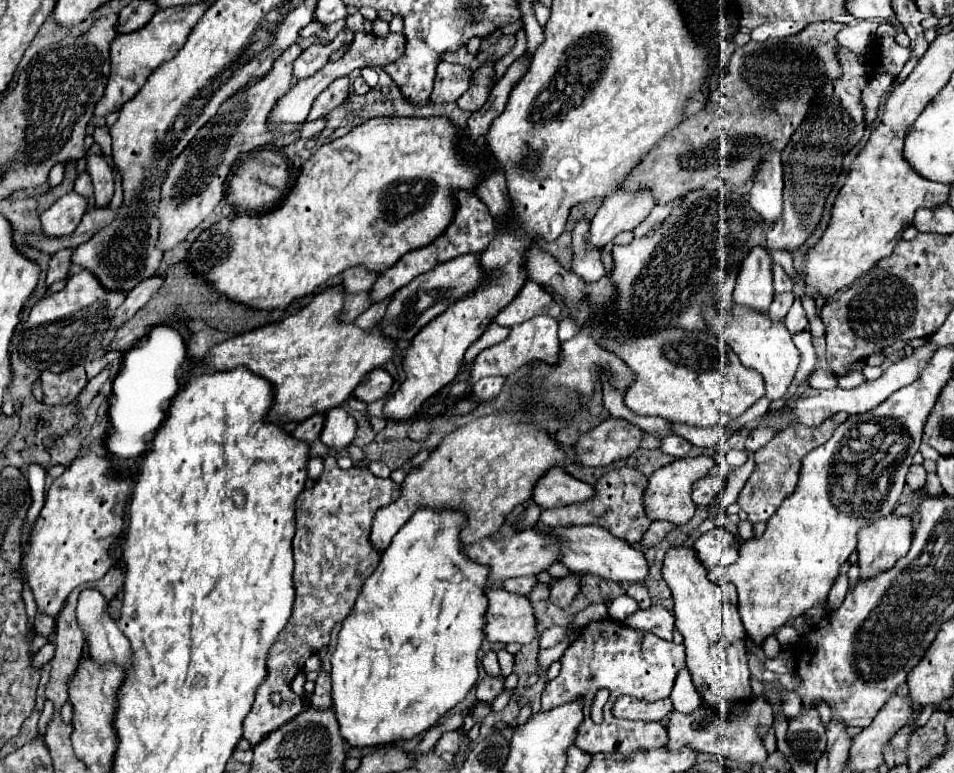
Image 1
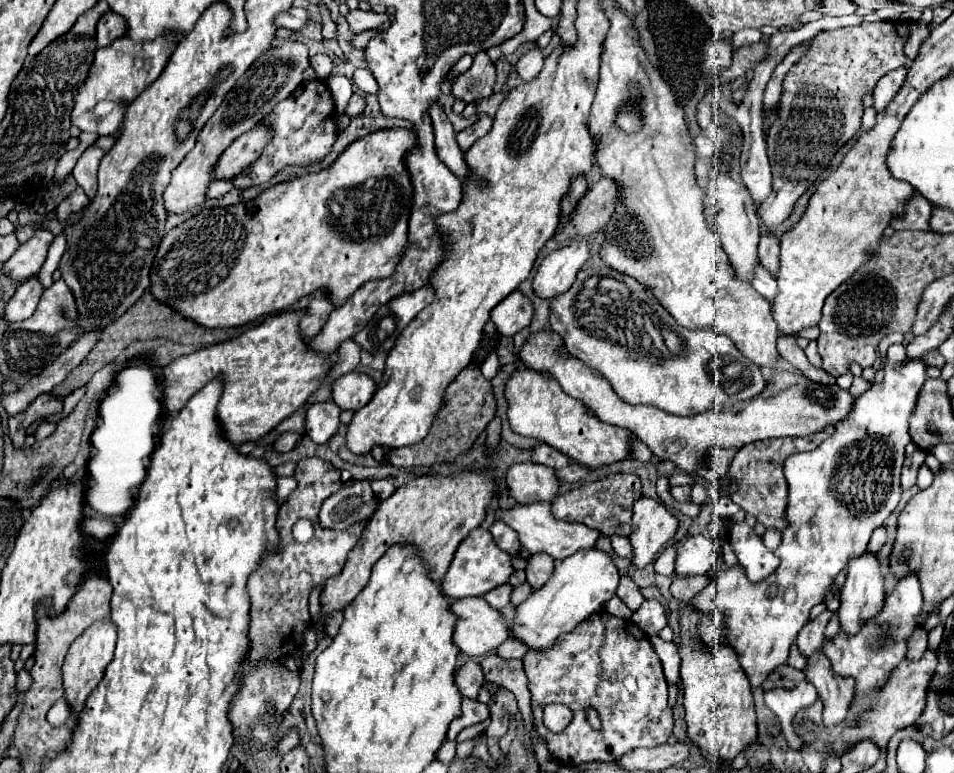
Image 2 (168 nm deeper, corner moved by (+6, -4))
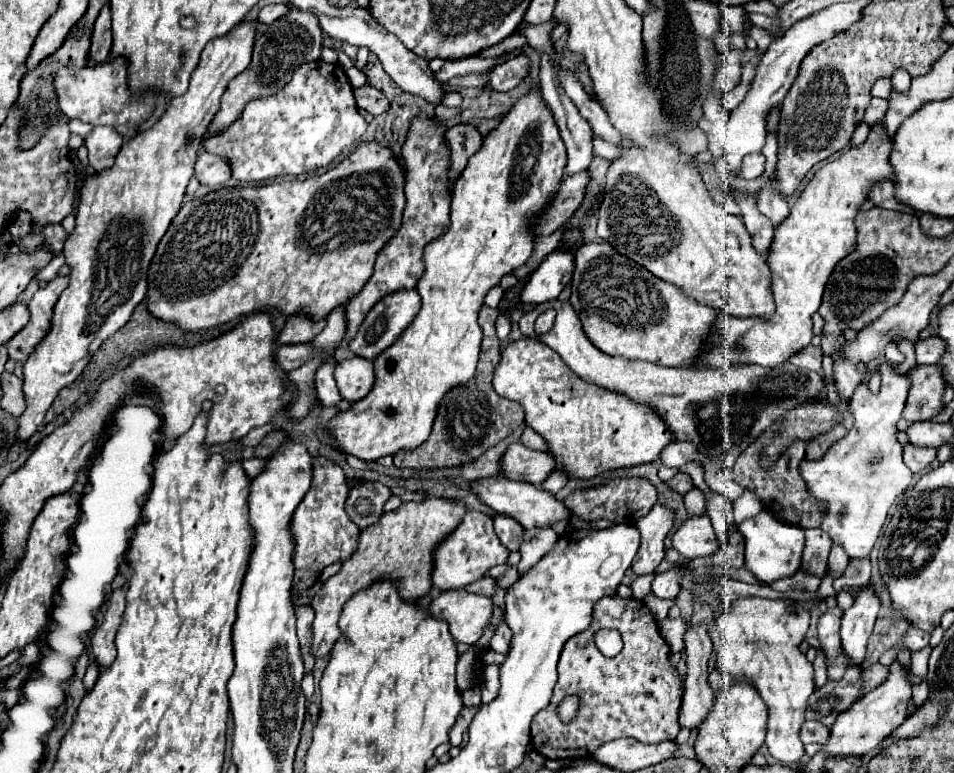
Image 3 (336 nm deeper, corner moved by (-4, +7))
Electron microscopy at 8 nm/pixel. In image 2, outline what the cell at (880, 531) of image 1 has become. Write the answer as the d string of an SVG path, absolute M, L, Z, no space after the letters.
M862 553L860 557L852 559L846 567L848 575L846 575L846 583L842 587L840 593L840 609L838 609L838 619L842 629L848 635L854 635L860 631L860 627L870 621L874 615L880 613L882 605L884 605L884 579L880 575L880 565L876 561L874 553Z

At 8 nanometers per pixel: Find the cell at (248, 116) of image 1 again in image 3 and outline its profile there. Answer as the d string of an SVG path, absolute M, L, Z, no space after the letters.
M290 8L286 16L282 16L280 20L268 26L268 32L262 36L262 40L256 40L250 66L228 84L226 94L222 96L222 106L208 128L210 136L214 136L214 132L222 132L222 128L228 128L228 124L234 124L234 120L238 120L238 116L242 114L242 108L250 100L272 96L274 92L278 92L278 88L282 88L282 84L290 80L290 76L294 74L294 68L300 68L302 64L310 60L320 60L320 58L322 58L322 28L316 16L312 12Z

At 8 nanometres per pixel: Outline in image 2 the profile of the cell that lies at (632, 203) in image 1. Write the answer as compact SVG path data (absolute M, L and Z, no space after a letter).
M572 241L546 255L532 281L534 293L550 301L568 291L576 279L576 273L582 269L588 257L590 245L586 241Z

